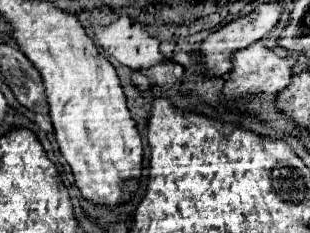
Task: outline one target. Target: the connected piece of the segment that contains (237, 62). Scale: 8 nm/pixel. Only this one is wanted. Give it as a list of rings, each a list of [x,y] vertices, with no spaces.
[[[256,41],[246,49],[238,49],[232,59],[232,71],[228,81],[222,87],[222,95],[226,99],[242,99],[248,95],[260,93],[280,93],[290,83],[290,69],[294,67],[292,57],[276,57],[272,49],[264,47],[264,41]]]

